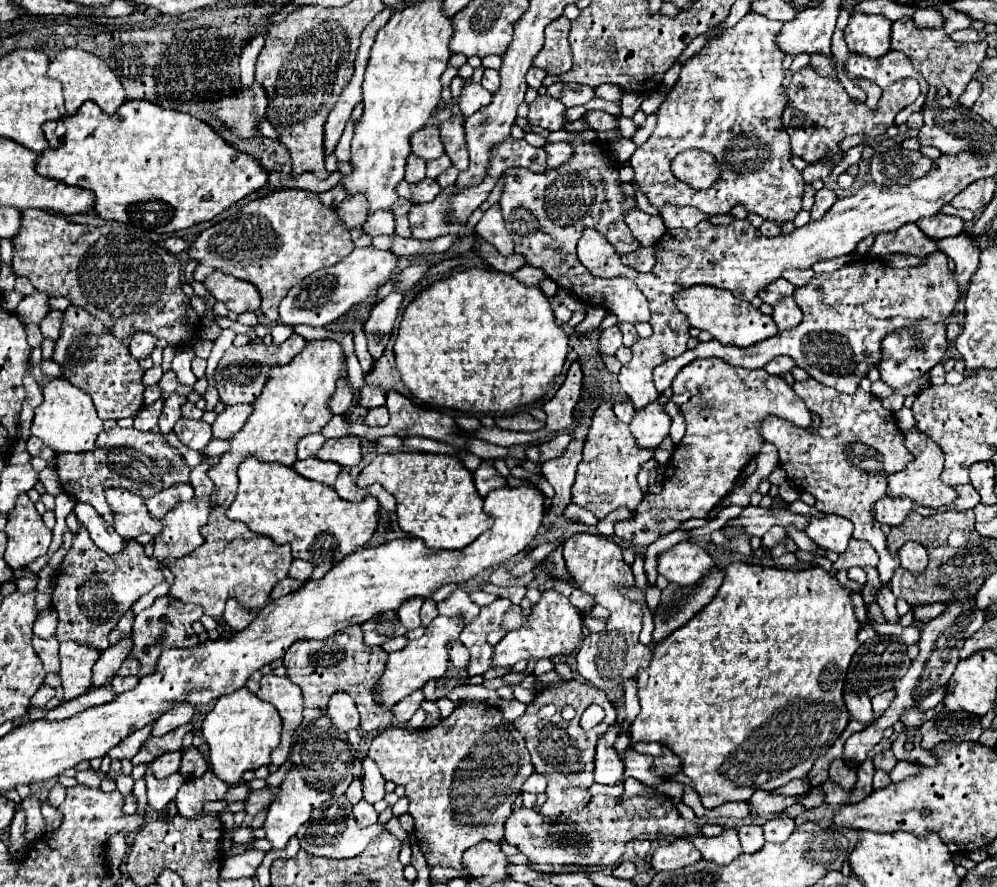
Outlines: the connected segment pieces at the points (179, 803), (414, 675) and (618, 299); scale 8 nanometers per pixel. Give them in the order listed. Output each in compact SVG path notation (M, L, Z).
M208 769L202 777L190 779L182 785L182 789L176 795L176 809L182 817L196 817L202 813L202 805L206 801L220 801L228 791L228 785L218 781Z
M436 617L426 627L426 633L420 639L408 641L402 651L390 653L388 665L386 665L386 673L382 675L382 681L380 681L378 691L376 691L378 697L382 699L382 707L390 707L390 705L402 701L402 697L406 697L406 695L422 689L424 683L428 683L430 679L444 677L444 673L448 669L448 651L446 651L446 645L458 639L462 627L464 627L464 623L460 619Z
M574 135L570 141L574 155L570 161L556 169L532 173L528 169L510 169L506 177L504 195L500 199L506 229L512 235L514 251L524 257L526 265L542 269L562 289L586 301L592 307L604 307L616 313L618 321L642 323L650 319L646 297L630 281L600 281L576 257L576 243L586 227L598 229L620 255L631 253L640 247L638 239L630 233L624 215L638 207L634 197L628 197L622 189L618 175L618 161L602 141L586 141L582 135Z

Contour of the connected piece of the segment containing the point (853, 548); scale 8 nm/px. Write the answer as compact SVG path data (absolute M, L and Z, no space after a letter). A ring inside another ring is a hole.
M852 539L848 549L838 557L838 560L833 565L835 570L848 570L852 567L872 566L876 567L878 563L878 555L874 553L872 545L868 541L858 541Z

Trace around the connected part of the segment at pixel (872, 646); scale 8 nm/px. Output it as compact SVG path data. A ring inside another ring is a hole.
M876 635L874 639L868 639L866 643L862 643L856 649L856 653L850 661L846 685L844 685L844 701L846 701L846 707L852 715L852 719L858 719L860 723L874 721L870 699L882 691L892 689L894 683L906 675L906 671L910 667L906 649L908 649L908 645L904 641L900 641L898 637L890 637L890 635Z

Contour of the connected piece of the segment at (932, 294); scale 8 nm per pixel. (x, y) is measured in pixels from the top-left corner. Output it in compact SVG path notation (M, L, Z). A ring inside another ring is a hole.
M936 251L928 255L926 265L920 265L918 269L890 269L880 259L862 257L834 273L814 275L810 283L794 291L794 299L804 313L800 325L778 331L774 337L746 349L722 345L714 339L708 343L698 343L698 347L688 349L680 357L658 365L654 369L654 385L658 393L664 393L672 385L672 379L678 375L678 371L698 357L720 357L730 365L758 369L764 367L770 359L786 355L792 357L794 363L802 367L812 379L852 395L858 389L860 379L878 365L882 357L880 341L888 333L920 319L944 321L954 313L960 289L946 261L948 257L942 251Z

